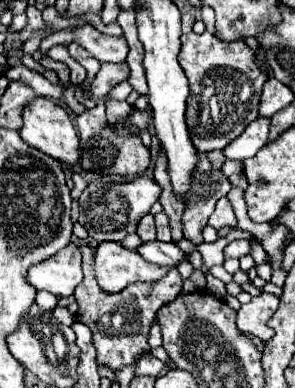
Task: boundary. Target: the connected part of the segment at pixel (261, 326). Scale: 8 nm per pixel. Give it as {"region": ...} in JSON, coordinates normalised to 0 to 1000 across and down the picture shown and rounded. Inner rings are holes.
{"region":[[[892,755],[858,765],[837,786],[817,786],[803,802],[803,843],[824,858],[858,858],[885,879],[912,879],[925,869],[925,848],[905,838],[946,791],[946,765],[919,755]]]}

